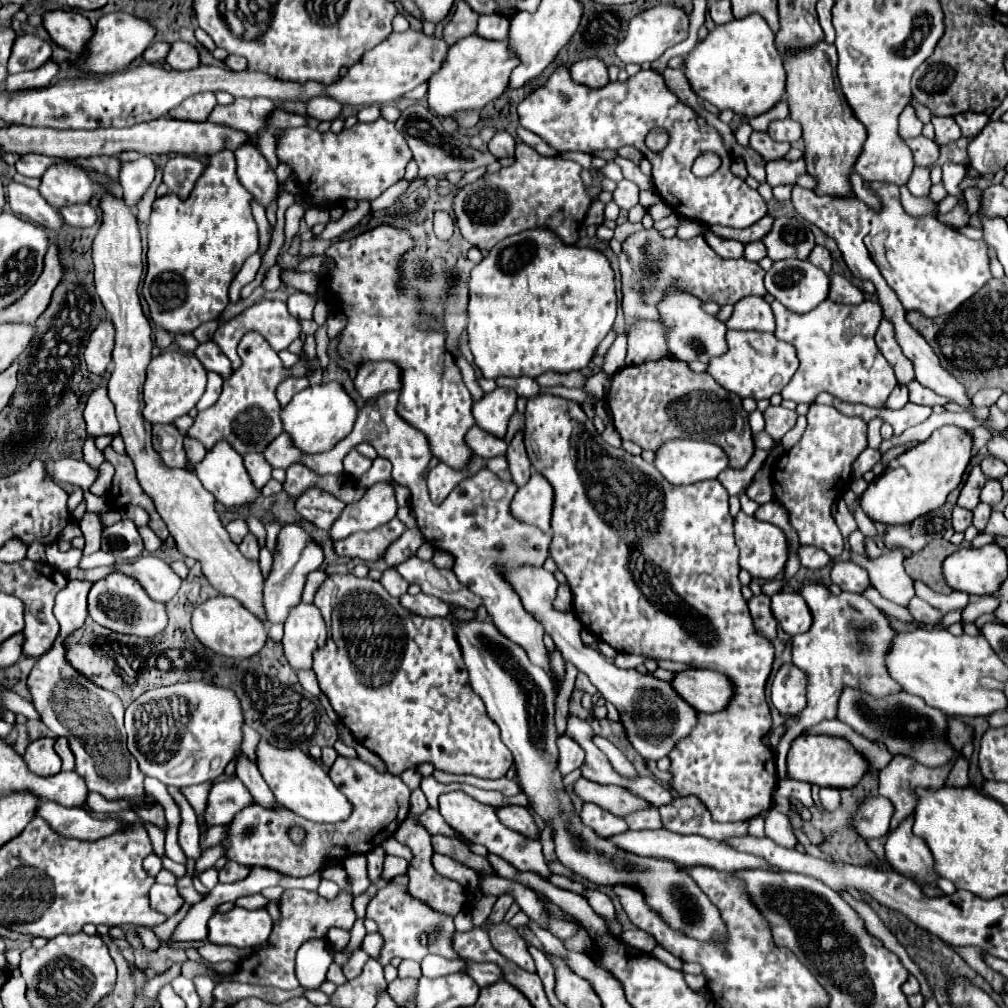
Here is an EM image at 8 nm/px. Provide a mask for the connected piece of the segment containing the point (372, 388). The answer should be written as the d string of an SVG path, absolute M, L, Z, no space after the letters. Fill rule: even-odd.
M391 360L361 364L355 376L355 388L365 400L377 398L381 392L399 390L399 366L391 364Z

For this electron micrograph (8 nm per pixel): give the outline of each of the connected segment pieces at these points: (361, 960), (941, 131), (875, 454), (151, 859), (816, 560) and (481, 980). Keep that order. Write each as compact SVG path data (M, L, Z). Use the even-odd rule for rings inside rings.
M359 948L353 952L348 962L343 967L343 973L347 980L351 980L357 977L365 963L368 961L369 956L364 952L362 948Z
M933 116L931 124L935 126L935 134L937 134L935 140L937 140L939 146L949 144L949 142L953 142L953 140L957 140L961 136L961 130L955 124L953 116Z
M867 447L855 460L852 466L852 478L861 478L866 472L872 470L881 460L881 454L876 449Z
M149 854L145 860L143 860L143 868L149 876L157 876L159 870L161 870L161 858L157 854Z
M799 546L799 558L801 558L801 566L811 570L821 570L831 562L827 552L813 546Z
M465 960L465 972L479 984L479 988L485 988L497 980L501 980L501 968L497 964L475 964L471 960Z

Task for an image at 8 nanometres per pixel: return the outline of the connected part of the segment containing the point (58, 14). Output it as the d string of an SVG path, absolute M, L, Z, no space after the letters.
M49 10L43 14L43 26L53 42L73 54L83 50L93 32L91 22L75 10Z

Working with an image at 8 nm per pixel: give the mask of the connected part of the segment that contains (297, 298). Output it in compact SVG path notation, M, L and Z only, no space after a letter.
M293 294L289 300L287 300L287 306L289 306L289 312L291 316L299 318L299 320L309 320L313 318L313 306L317 302L317 296L315 294Z

